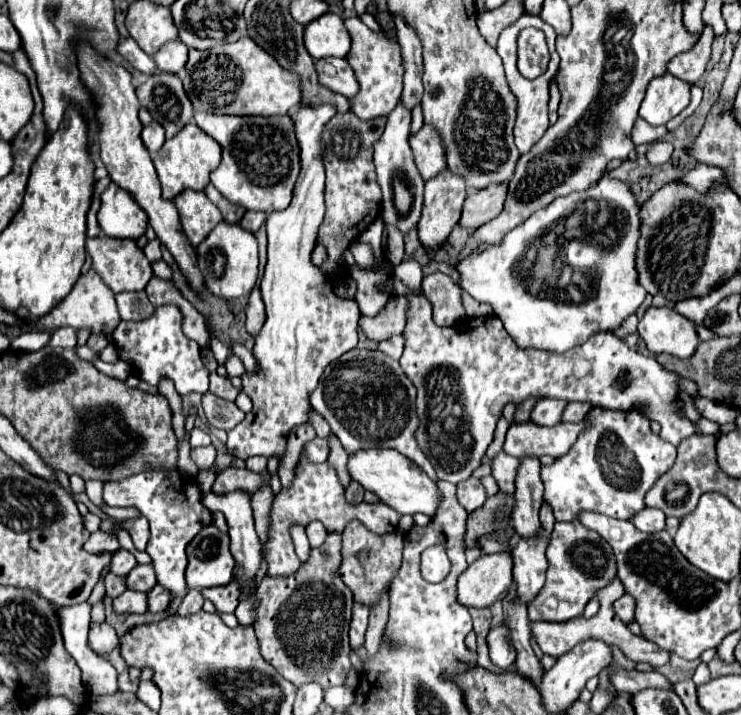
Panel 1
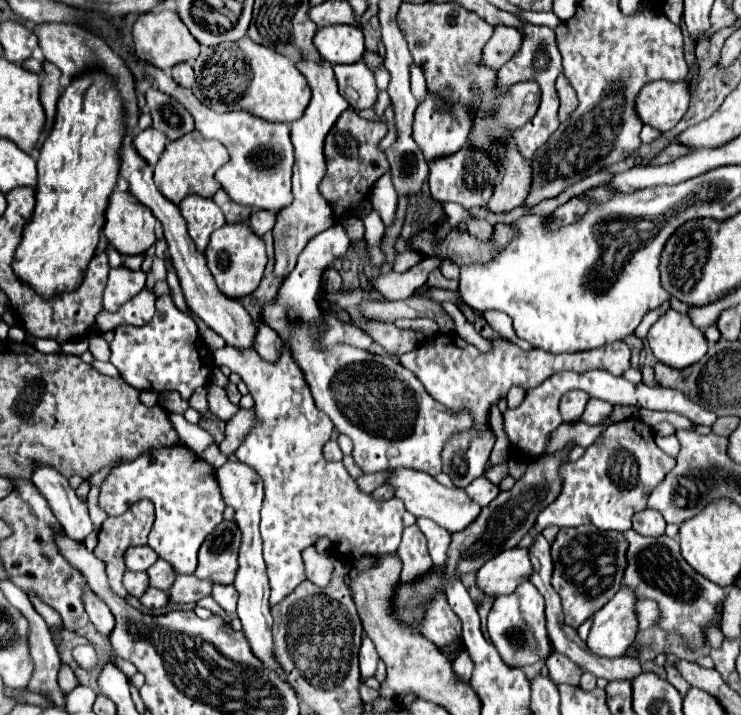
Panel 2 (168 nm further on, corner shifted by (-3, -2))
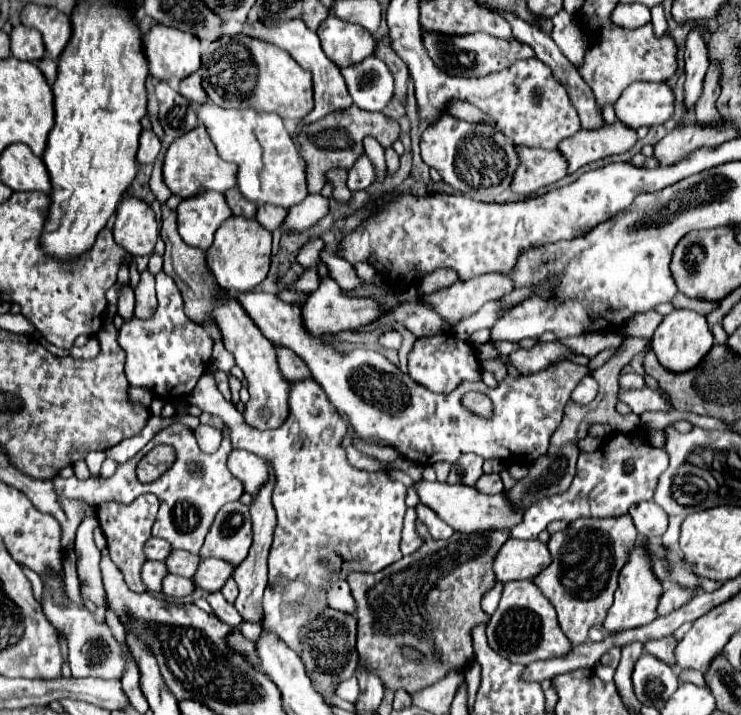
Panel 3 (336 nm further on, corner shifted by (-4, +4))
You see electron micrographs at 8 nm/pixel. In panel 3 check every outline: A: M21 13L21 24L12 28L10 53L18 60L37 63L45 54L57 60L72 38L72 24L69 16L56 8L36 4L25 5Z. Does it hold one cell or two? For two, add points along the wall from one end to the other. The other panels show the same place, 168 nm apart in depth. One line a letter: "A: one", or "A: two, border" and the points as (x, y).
A: two, border (21, 24), (33, 27), (38, 31), (46, 53)

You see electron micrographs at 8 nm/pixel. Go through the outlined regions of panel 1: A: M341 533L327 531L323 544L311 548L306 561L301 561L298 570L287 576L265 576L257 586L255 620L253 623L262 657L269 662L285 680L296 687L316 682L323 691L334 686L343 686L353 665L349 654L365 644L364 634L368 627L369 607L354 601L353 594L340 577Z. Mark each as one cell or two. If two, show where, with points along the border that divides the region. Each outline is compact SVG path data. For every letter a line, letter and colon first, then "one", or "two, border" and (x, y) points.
A: two, border (355, 601), (352, 604), (348, 624), (348, 642), (352, 649)

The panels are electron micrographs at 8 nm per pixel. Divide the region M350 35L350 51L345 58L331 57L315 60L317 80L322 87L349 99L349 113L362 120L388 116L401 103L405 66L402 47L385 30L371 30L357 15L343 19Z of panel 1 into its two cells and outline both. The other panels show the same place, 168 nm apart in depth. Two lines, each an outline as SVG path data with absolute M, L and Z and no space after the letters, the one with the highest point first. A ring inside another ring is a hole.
M357 15L343 19L343 24L351 40L350 51L345 60L354 70L359 84L357 94L349 99L349 113L362 120L387 117L401 103L405 73L402 47L398 45L397 39L385 34L385 30L368 28Z
M331 57L315 60L314 63L319 83L331 92L341 94L347 99L354 97L359 89L354 70L345 58Z

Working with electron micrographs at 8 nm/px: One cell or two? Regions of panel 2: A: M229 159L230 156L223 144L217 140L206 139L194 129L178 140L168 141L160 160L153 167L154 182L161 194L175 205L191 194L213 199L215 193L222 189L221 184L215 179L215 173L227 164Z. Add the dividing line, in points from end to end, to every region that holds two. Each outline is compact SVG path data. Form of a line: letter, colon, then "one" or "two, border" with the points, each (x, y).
A: one

